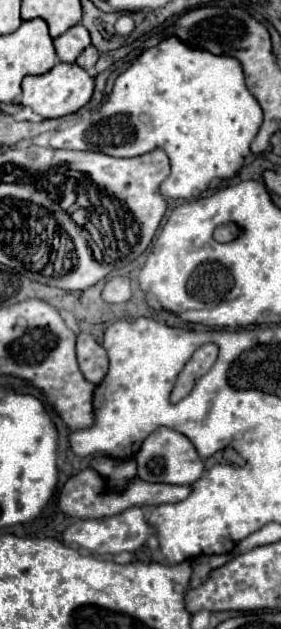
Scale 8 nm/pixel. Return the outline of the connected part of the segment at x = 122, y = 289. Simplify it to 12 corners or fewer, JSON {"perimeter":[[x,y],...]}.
{"perimeter":[[129,277],[107,281],[101,297],[107,303],[131,299]]}

